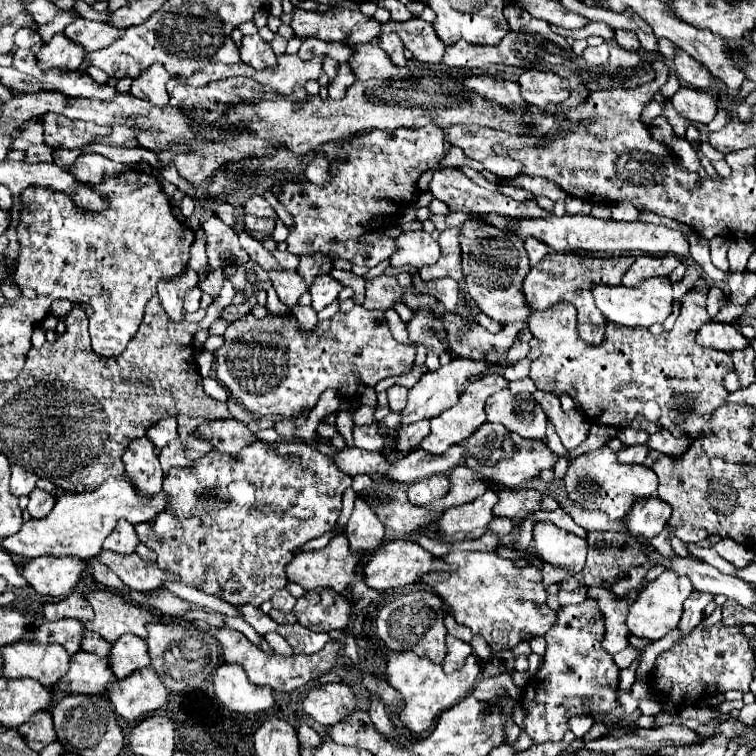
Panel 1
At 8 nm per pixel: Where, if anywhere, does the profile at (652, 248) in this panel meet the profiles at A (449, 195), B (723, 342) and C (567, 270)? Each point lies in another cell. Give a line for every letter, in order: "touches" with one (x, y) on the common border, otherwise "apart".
A: touches (533, 217)
B: apart
C: touches (581, 252)

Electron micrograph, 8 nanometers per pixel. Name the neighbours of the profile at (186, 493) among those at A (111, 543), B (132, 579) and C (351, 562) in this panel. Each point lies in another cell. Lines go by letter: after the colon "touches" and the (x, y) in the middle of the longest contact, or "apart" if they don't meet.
A: touches (136, 533)
B: touches (163, 572)
C: touches (285, 567)

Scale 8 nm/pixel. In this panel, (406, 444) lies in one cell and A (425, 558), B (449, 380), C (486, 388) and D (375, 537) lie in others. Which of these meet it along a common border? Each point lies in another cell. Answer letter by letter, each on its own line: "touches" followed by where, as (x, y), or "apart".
A: apart
B: touches (414, 421)
C: touches (428, 433)
D: apart

